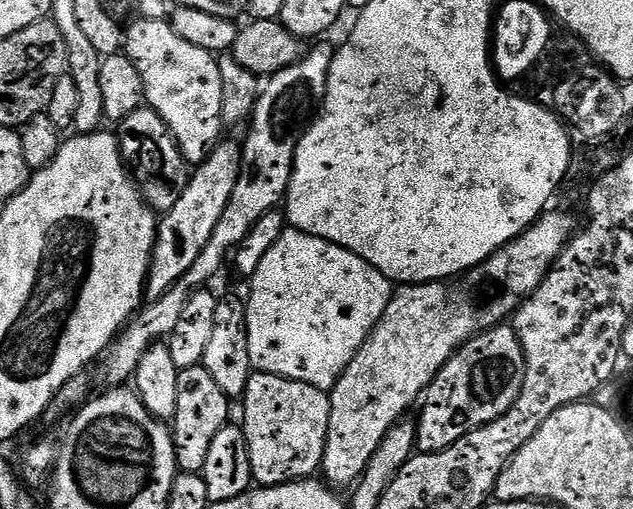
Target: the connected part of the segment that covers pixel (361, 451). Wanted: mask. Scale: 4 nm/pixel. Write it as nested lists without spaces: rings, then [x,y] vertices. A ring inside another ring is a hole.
[[[548,209],[543,212],[542,215],[536,219],[533,226],[528,227],[519,236],[513,240],[512,243],[507,243],[497,253],[493,253],[489,256],[482,265],[476,267],[473,272],[473,278],[476,279],[476,283],[471,287],[471,295],[463,287],[451,287],[455,285],[448,285],[446,282],[440,281],[438,283],[413,283],[410,285],[403,285],[398,288],[392,294],[389,305],[385,309],[385,313],[381,317],[379,322],[373,330],[371,335],[365,341],[365,345],[361,345],[361,349],[353,357],[353,361],[345,369],[345,373],[341,378],[336,381],[335,386],[331,388],[329,394],[331,396],[331,412],[329,413],[329,433],[327,434],[327,444],[325,445],[325,453],[323,454],[323,462],[321,464],[321,475],[324,480],[332,488],[344,489],[343,487],[350,488],[352,484],[358,481],[363,475],[363,470],[367,468],[367,463],[373,457],[373,453],[377,453],[377,449],[381,445],[381,441],[385,437],[385,433],[389,433],[389,429],[395,423],[398,423],[400,419],[404,418],[408,414],[407,410],[411,406],[416,406],[417,400],[426,392],[426,389],[432,381],[437,377],[437,373],[445,366],[448,361],[454,357],[455,352],[463,346],[464,343],[475,335],[481,334],[482,331],[487,331],[490,327],[497,327],[506,324],[508,320],[514,316],[515,312],[519,309],[519,304],[523,300],[529,298],[532,293],[539,287],[540,281],[550,271],[553,266],[559,260],[559,254],[563,252],[563,248],[571,242],[573,236],[577,231],[577,223],[575,227],[575,219],[567,211],[554,211],[554,209]]]

